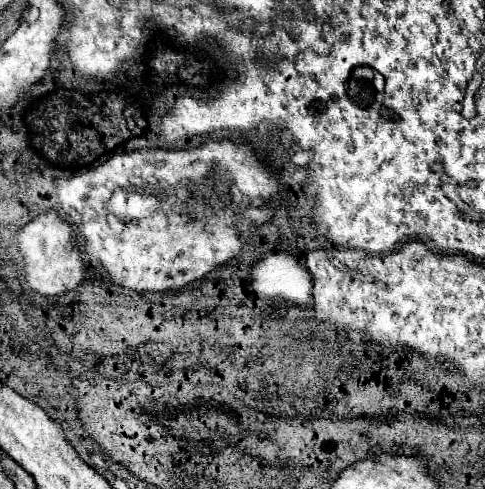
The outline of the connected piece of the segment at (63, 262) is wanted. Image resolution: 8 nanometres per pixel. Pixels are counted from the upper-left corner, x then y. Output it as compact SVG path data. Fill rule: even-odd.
M48 211L32 219L24 229L16 233L16 247L24 257L24 279L28 287L40 295L64 295L78 287L84 279L84 261L80 259L76 237L66 221L62 221L54 211Z

